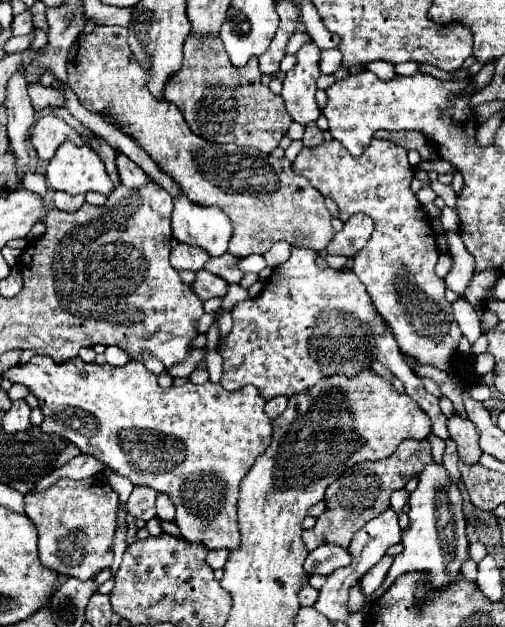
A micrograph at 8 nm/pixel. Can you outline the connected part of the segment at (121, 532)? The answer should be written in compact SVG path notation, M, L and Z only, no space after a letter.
M119 503L119 521L117 521L117 529L115 529L115 559L113 559L113 565L111 565L113 575L119 569L121 557L125 553L125 549L127 549L127 519L125 519L125 515L127 515L125 509Z

